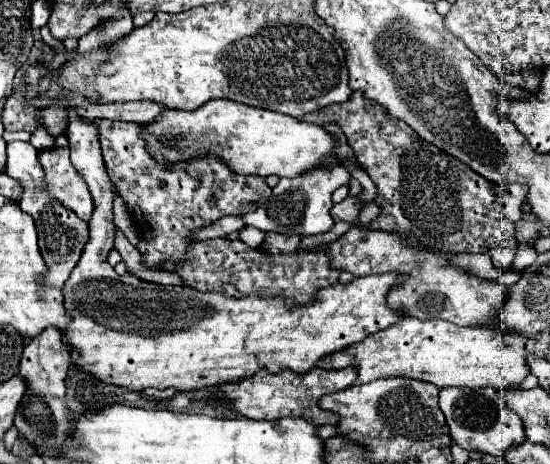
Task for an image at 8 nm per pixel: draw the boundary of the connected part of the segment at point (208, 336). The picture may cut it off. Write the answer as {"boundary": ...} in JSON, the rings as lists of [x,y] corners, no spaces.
{"boundary":[[[72,115],[66,135],[74,169],[92,193],[94,215],[90,219],[90,241],[64,283],[66,313],[72,321],[66,325],[66,335],[62,337],[78,353],[76,367],[94,379],[128,391],[148,387],[192,391],[252,377],[256,365],[270,373],[286,367],[306,373],[316,367],[318,359],[346,349],[402,319],[402,313],[390,311],[386,305],[390,287],[406,279],[396,273],[368,275],[348,285],[336,283],[318,291],[310,305],[296,309],[288,309],[284,299],[260,295],[234,299],[180,285],[164,287],[146,283],[128,273],[118,275],[107,261],[116,233],[112,223],[114,185],[100,153],[98,127]]]}

